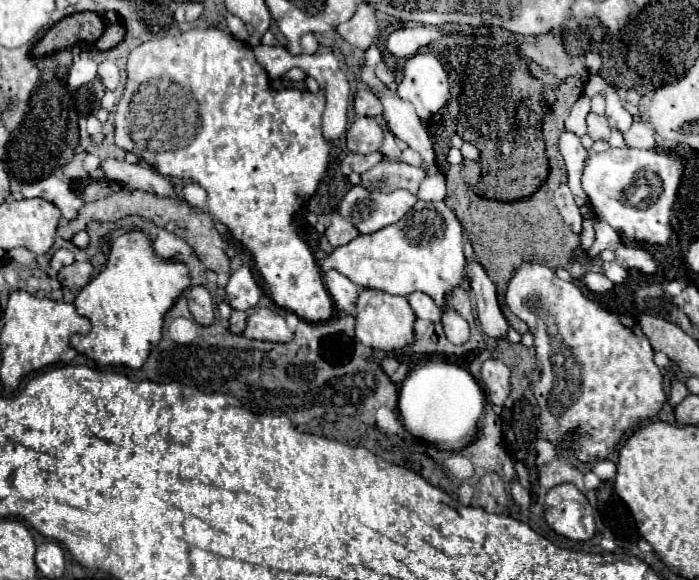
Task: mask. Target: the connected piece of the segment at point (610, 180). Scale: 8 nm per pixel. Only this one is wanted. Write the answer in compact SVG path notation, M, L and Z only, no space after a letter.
M608 148L606 152L592 154L586 160L582 174L582 188L590 198L594 214L608 222L614 230L622 232L626 238L648 244L666 244L672 228L670 228L670 210L676 200L676 192L682 178L682 164L678 158L656 152L656 150L638 150L638 148Z

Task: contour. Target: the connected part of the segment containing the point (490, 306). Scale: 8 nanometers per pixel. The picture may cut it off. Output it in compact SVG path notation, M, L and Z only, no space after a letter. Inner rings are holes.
M478 262L466 264L466 276L470 278L472 292L476 296L476 306L478 306L478 320L482 330L492 336L492 338L506 338L510 324L506 322L498 298L496 298L496 288L484 268Z

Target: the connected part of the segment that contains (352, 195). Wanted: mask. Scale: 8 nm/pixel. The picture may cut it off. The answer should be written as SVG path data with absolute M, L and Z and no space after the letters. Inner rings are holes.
M354 186L340 202L338 214L344 216L348 222L352 222L352 226L360 234L372 234L372 232L378 232L378 230L398 222L416 204L416 200L418 198L414 194L410 194L408 190L394 190L394 192L384 194L384 192L370 192L364 186Z

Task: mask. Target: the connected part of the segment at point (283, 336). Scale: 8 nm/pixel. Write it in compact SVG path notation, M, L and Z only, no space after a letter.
M254 308L248 314L244 336L268 342L290 342L294 338L284 316L274 308Z

